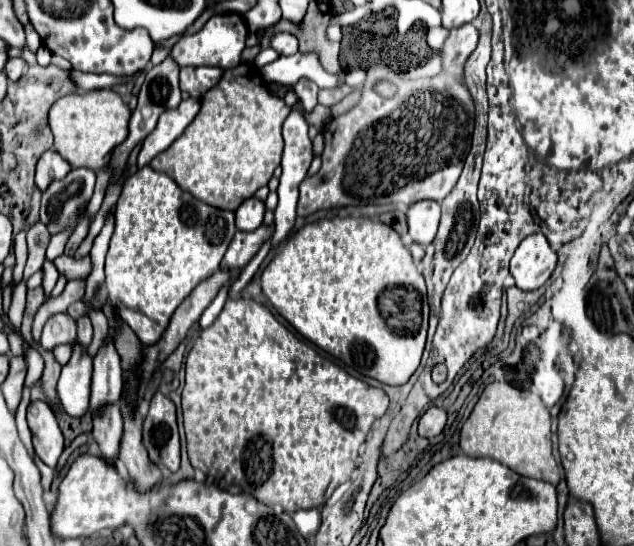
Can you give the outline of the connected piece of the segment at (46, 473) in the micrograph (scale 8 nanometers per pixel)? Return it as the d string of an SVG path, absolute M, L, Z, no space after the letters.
M35 458L35 462L37 462L37 468L41 470L41 484L43 484L45 492L49 492L49 488L51 488L51 480L53 480L55 472L53 472L49 466L45 466L39 458Z

